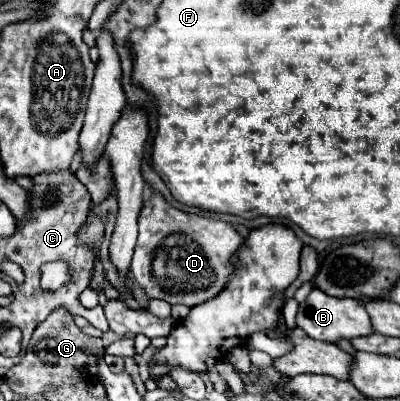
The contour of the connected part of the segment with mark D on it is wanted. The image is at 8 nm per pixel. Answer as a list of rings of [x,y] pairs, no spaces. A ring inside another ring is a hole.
[[[158,193],[144,203],[140,211],[140,233],[134,247],[134,277],[150,299],[162,299],[170,305],[196,307],[214,299],[236,273],[232,257],[244,245],[242,235],[224,221],[200,215],[188,215],[170,207]]]

